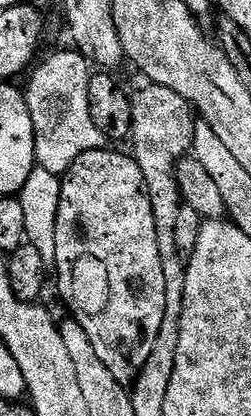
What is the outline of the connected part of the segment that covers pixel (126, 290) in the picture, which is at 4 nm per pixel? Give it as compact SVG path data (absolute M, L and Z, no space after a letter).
M112 147L86 151L74 159L74 163L63 174L60 186L60 202L58 203L58 223L54 231L54 251L56 252L56 267L54 270L54 285L60 288L60 297L68 304L71 316L86 331L94 352L106 363L107 369L125 387L135 382L136 376L146 367L146 359L150 359L150 351L154 351L154 343L158 343L158 331L162 331L162 319L166 315L166 275L162 275L162 255L158 255L158 231L154 223L154 207L150 207L150 195L142 175L142 167L138 167L136 158L127 152L115 153Z

